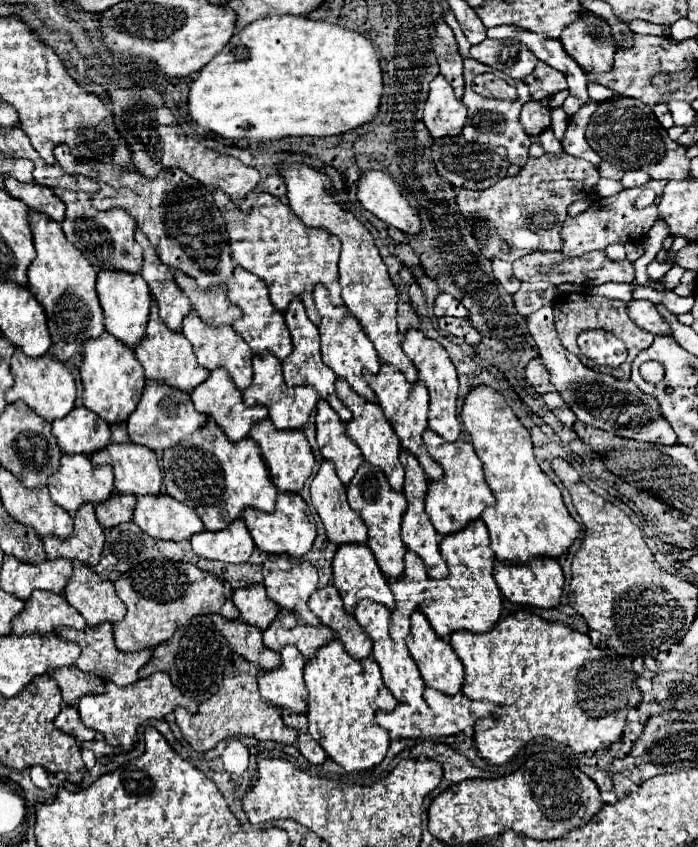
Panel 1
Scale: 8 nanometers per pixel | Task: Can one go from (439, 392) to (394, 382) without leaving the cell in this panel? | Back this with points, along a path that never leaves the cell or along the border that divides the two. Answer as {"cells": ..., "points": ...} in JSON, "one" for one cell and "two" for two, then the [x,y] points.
{"cells":"two","points":[[419,381],[422,381],[426,385],[427,391],[429,392],[429,416],[427,421],[427,429]]}

